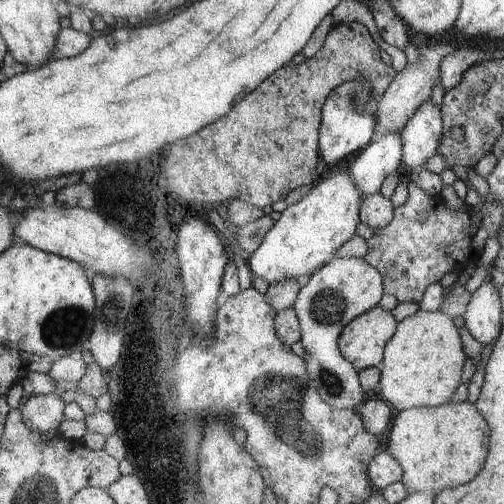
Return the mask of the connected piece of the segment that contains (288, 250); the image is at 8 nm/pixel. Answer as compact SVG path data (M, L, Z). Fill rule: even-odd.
M347 171L334 172L318 182L296 204L287 206L280 219L269 228L262 244L250 255L253 278L262 278L268 284L280 283L299 276L311 277L319 268L336 257L337 250L356 234L359 208L363 195Z

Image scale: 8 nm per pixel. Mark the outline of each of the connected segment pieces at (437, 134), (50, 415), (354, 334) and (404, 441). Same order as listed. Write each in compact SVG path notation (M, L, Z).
M432 99L425 100L410 118L404 130L400 132L402 139L403 155L402 164L408 166L413 173L418 172L421 166L437 154L437 148L443 135L443 120L440 106L433 104Z
M55 393L32 395L27 402L18 408L23 423L34 431L43 433L58 431L64 420L64 401Z
M381 307L351 320L340 333L339 351L357 370L380 366L385 344L394 336L397 321Z
M468 400L459 403L444 403L437 407L414 407L395 413L391 421L392 430L388 438L388 452L403 468L402 484L409 494L415 492L444 490L470 482L476 478L484 466L488 454L488 424L480 412L468 404Z

